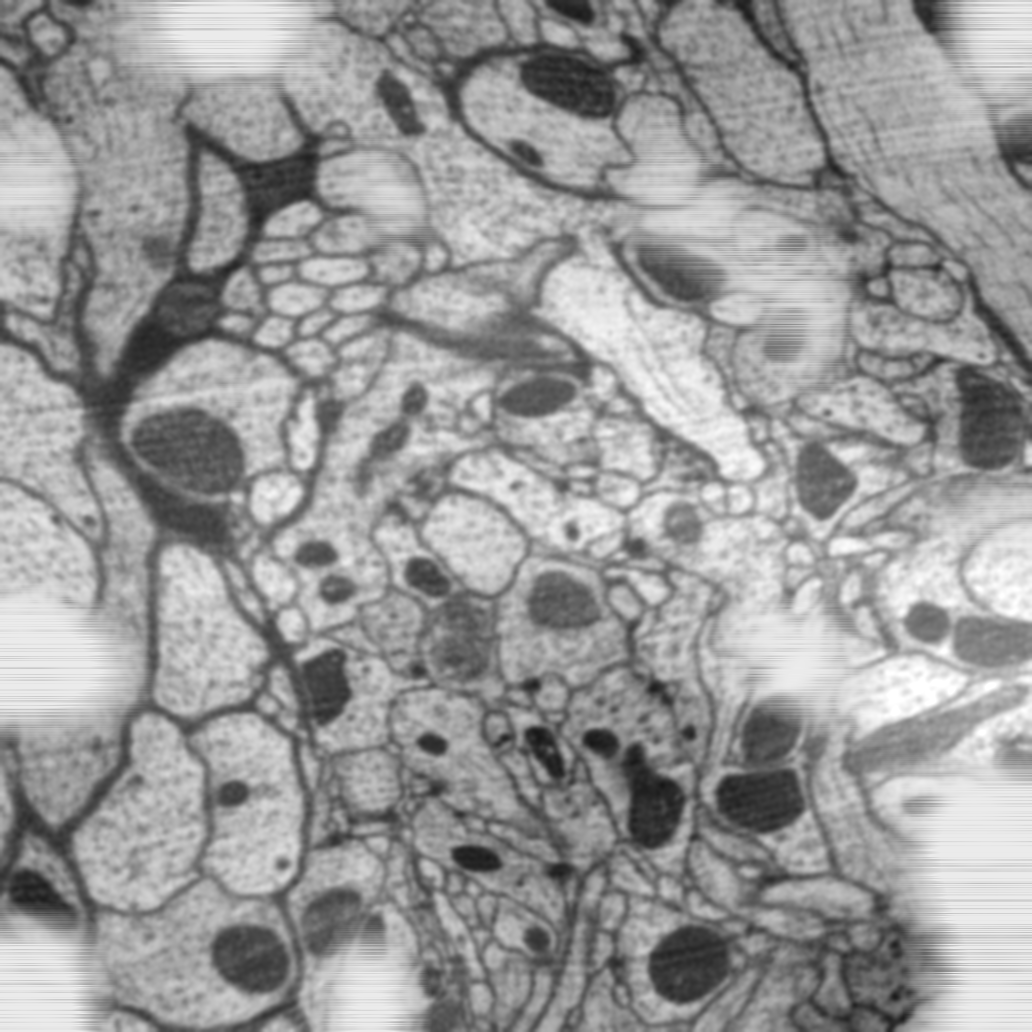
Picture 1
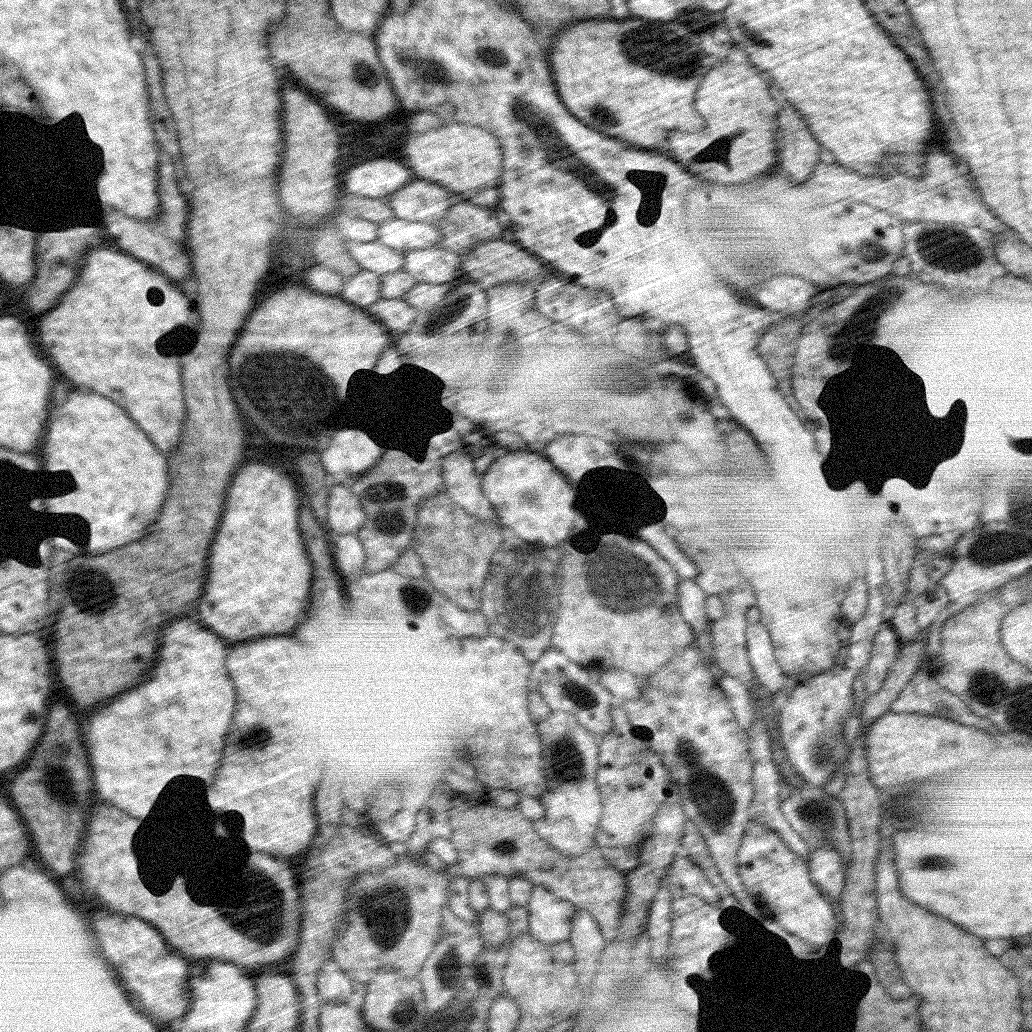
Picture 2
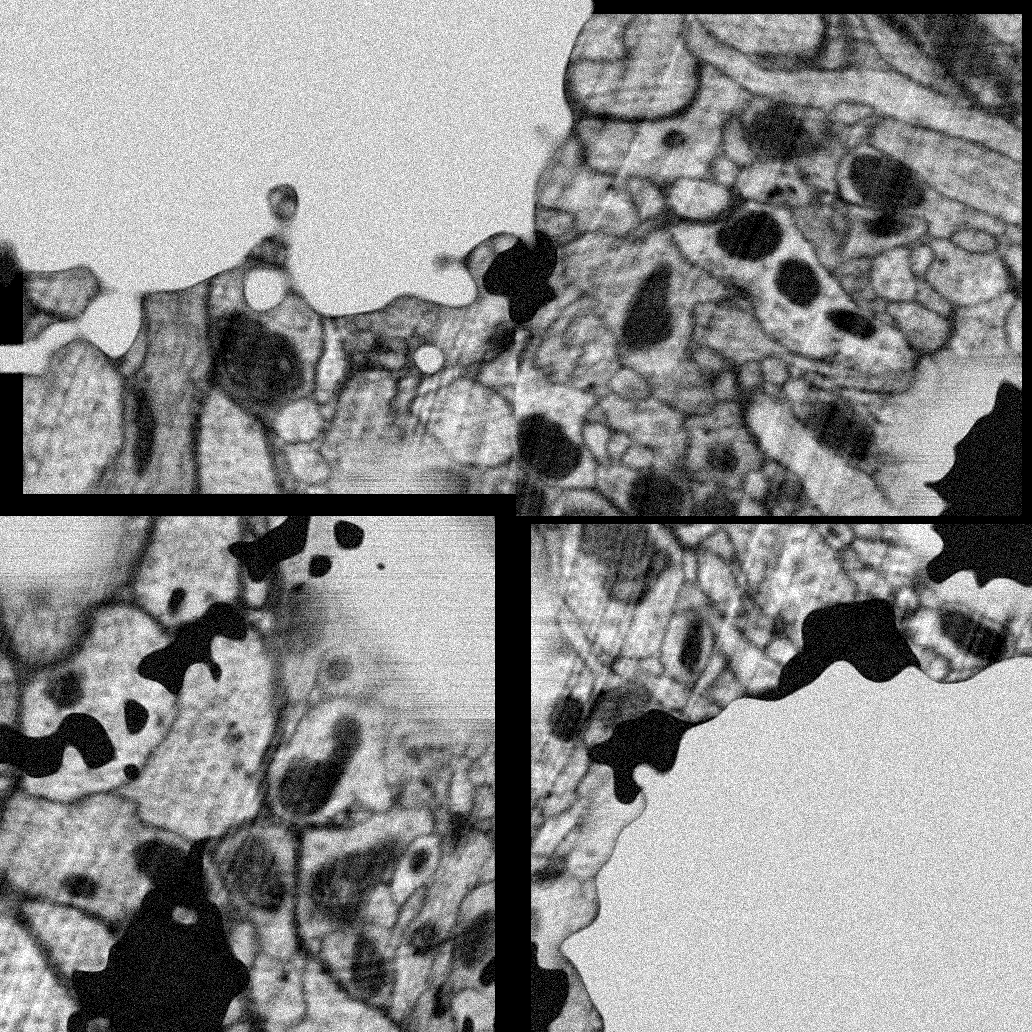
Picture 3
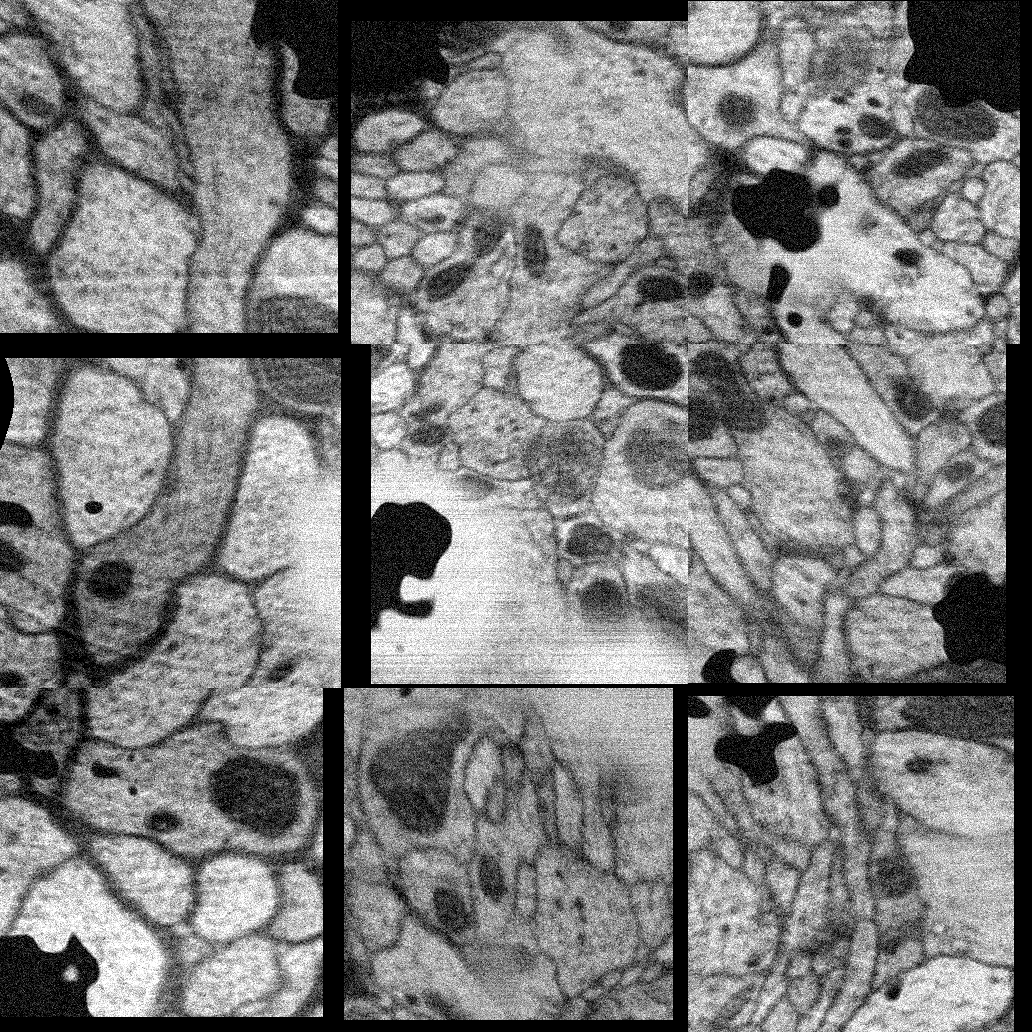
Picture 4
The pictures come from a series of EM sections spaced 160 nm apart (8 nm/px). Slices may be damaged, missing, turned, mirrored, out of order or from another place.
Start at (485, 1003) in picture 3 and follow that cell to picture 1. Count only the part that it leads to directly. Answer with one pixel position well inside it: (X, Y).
(480, 996)

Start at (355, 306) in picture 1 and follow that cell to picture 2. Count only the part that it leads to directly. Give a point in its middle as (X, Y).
(428, 266)

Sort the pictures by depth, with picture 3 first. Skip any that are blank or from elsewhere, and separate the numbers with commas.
3, 4, 2, 1

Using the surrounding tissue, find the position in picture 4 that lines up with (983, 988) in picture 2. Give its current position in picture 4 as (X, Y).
(993, 888)

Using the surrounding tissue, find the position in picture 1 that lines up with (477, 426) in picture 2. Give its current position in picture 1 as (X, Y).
(391, 467)

